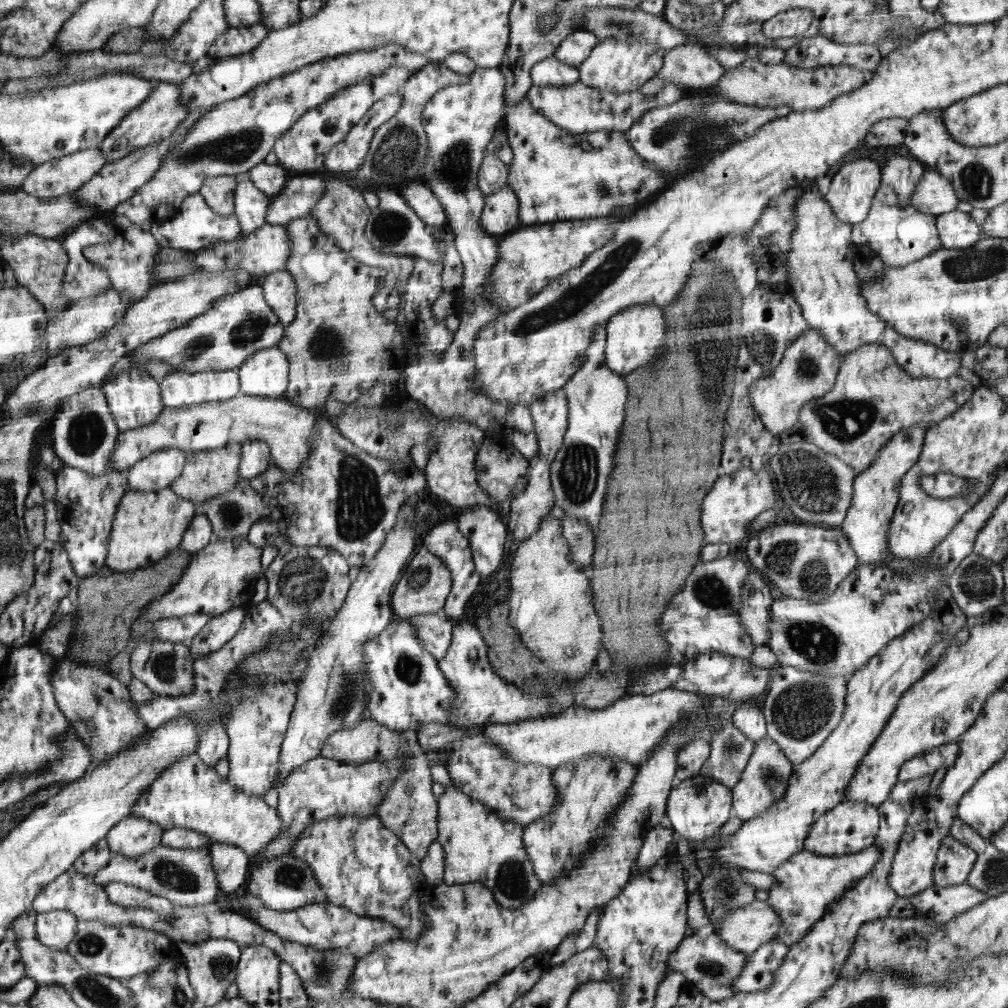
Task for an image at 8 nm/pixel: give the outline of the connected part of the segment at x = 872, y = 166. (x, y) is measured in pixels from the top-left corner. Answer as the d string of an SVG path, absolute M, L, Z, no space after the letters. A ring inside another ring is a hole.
M869 159L844 164L832 178L825 199L838 220L855 225L862 222L881 185L881 168Z

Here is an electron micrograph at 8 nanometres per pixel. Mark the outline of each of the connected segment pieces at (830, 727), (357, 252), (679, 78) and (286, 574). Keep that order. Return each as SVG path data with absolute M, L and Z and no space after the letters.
M776 666L762 698L761 709L768 721L768 735L780 744L794 765L802 764L839 725L847 693L846 676L820 676L788 666Z
M336 178L327 180L325 194L317 203L315 210L310 212L317 218L323 232L344 252L349 252L350 256L365 265L376 267L380 264L380 252L370 244L364 234L370 213L371 209L362 197L362 190Z
M686 43L667 51L661 70L638 90L651 97L670 82L686 89L703 88L720 80L725 71L725 68L708 54L706 46Z
M258 519L253 524L247 540L262 549L270 545L278 548L278 554L265 570L268 581L265 600L279 609L294 627L307 620L324 620L323 626L328 628L329 623L345 605L345 598L351 585L352 578L349 576L351 567L346 559L330 547L293 545L270 519Z

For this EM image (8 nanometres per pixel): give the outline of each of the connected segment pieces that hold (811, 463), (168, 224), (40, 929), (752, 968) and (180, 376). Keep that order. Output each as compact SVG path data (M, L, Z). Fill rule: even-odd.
M806 441L780 444L770 464L776 476L776 489L792 510L792 520L829 528L838 528L843 523L852 501L852 486L856 475L853 468L837 456Z
M198 192L190 195L173 217L169 217L162 222L151 223L150 234L161 246L196 251L220 240L234 240L240 234L240 231L241 228L235 214L222 215L214 212Z
M66 910L38 913L36 920L38 939L50 949L66 951L77 934L78 923L77 917Z
M774 938L749 955L741 976L734 981L735 992L758 992L774 983L774 974L788 954L789 946Z
M237 370L222 372L174 372L159 382L166 407L185 407L229 400L241 394Z

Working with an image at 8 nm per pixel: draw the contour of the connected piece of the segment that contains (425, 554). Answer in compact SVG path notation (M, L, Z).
M423 544L414 558L410 560L410 564L406 565L402 578L398 580L397 590L393 592L394 612L404 619L416 615L437 613L445 607L446 599L449 598L452 588L453 575L449 571L449 567L441 557L434 556L434 553L431 553Z

